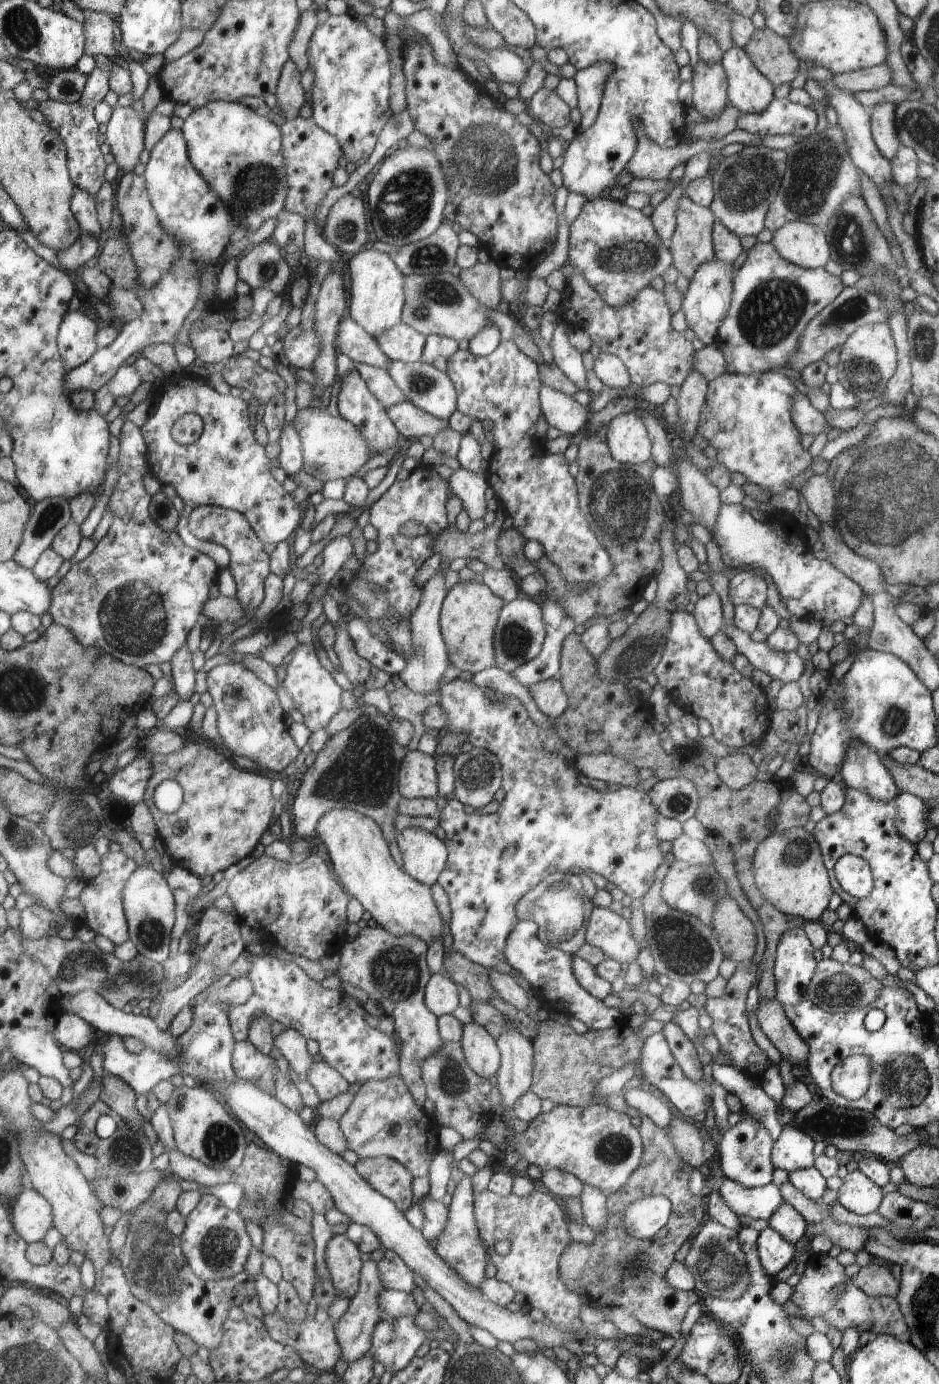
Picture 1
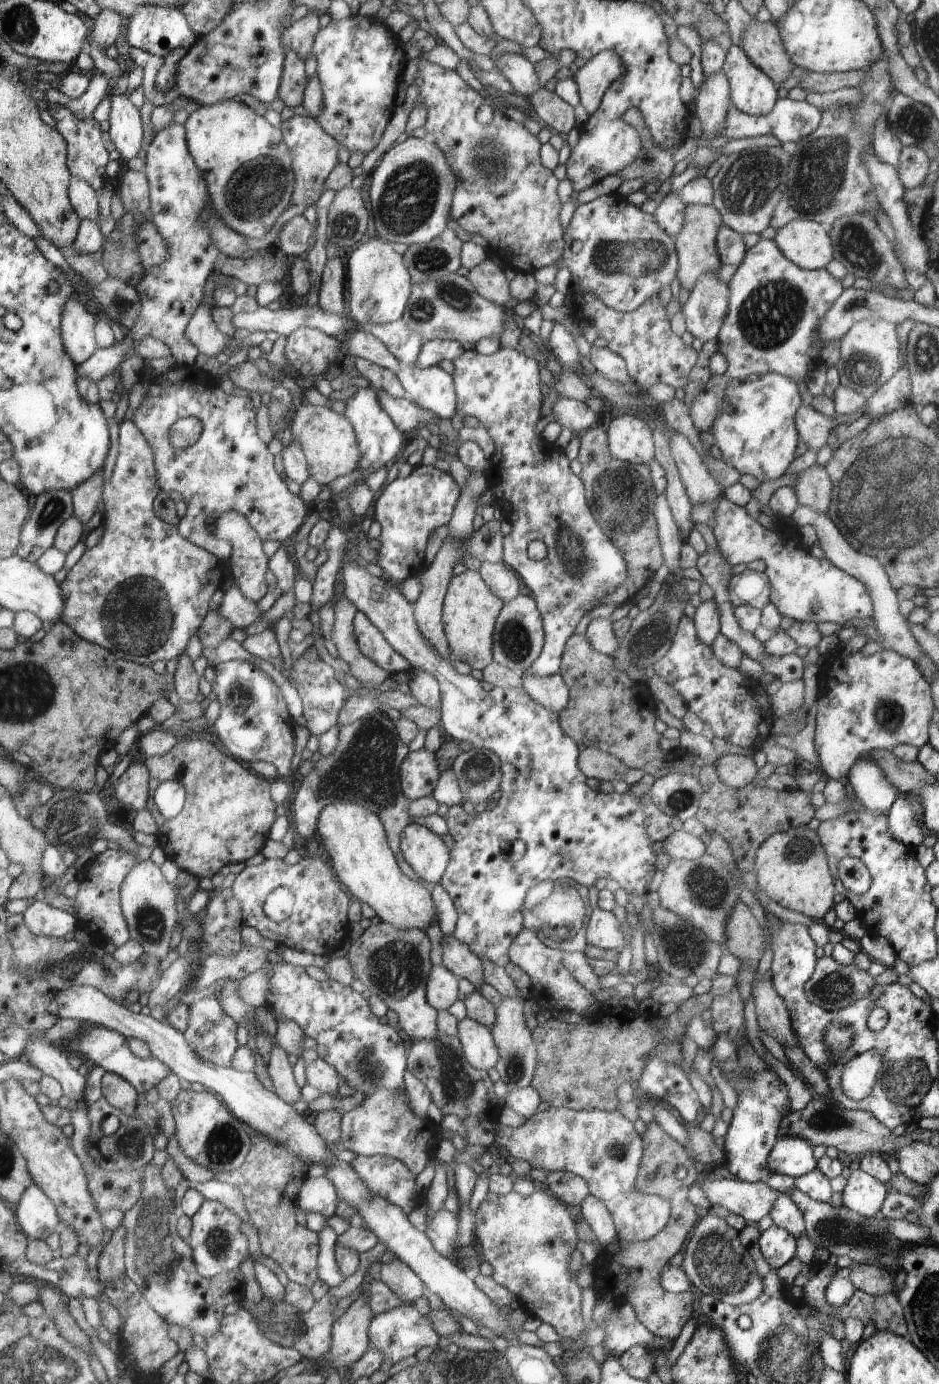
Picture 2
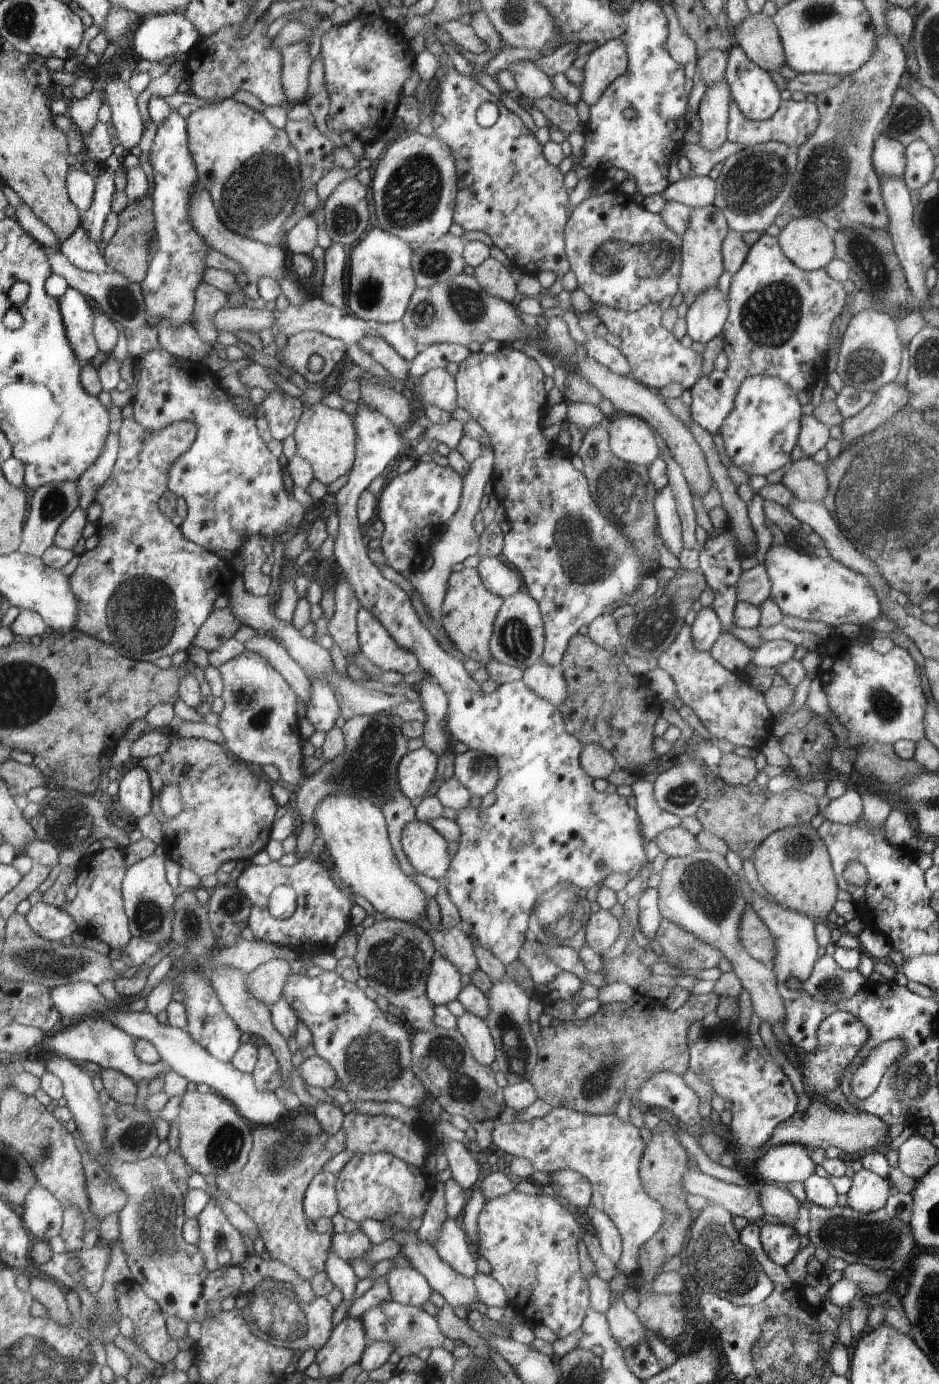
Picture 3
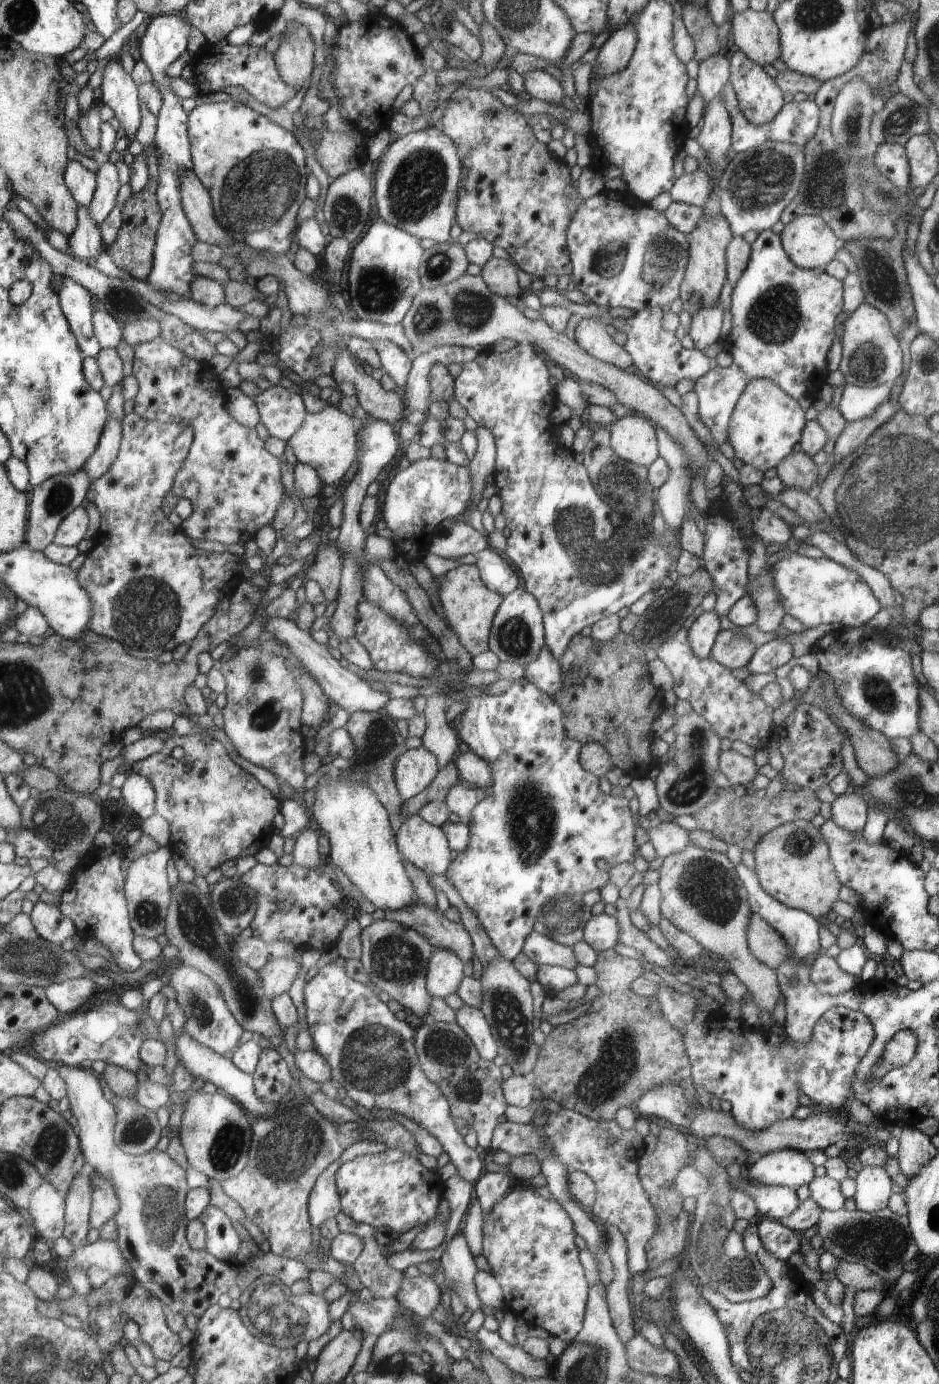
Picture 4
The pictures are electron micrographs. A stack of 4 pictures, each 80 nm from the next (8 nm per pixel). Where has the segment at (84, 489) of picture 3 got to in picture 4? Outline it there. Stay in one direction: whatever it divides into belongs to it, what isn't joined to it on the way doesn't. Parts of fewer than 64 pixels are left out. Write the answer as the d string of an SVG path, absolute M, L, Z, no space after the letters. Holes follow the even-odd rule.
M108 418L94 454L84 466L90 484L104 476L118 456L121 445L121 421Z

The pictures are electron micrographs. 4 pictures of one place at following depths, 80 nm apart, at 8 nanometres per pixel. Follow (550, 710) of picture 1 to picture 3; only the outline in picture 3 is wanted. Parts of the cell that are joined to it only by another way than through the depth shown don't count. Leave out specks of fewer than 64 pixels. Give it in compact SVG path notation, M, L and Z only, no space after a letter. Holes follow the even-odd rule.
M539 662L531 668L523 671L524 683L531 687L544 700L552 702L554 706L560 707L566 696L568 688L563 672L556 666L548 666Z

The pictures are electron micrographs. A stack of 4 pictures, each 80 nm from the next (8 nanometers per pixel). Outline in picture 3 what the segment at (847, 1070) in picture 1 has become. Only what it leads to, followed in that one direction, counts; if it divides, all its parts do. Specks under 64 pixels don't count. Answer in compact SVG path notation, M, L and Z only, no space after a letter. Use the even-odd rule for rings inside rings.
M894 1038L884 1042L879 1048L874 1048L862 1062L850 1082L852 1094L858 1098L868 1098L878 1088L886 1068L896 1064L906 1052L906 1042L902 1038Z

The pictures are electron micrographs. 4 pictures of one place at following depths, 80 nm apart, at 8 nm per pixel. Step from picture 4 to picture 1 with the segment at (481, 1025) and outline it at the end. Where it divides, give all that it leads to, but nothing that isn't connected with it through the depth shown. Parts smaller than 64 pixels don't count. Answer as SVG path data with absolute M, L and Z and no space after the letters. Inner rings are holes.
M471 1022L462 1026L463 1054L467 1064L482 1078L490 1080L498 1073L501 1054L496 1044L496 1039L490 1036L490 1032Z

